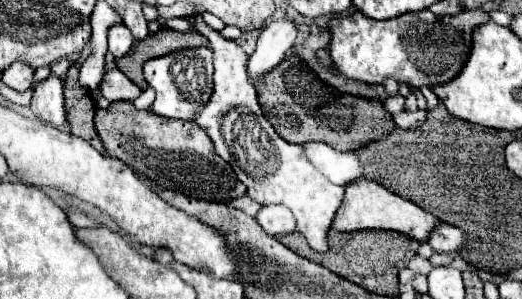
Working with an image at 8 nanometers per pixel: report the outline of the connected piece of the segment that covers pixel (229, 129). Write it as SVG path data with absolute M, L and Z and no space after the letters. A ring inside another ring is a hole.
M191 16L187 20L193 24L197 32L209 38L215 66L213 94L207 106L203 106L203 110L199 110L199 114L195 116L195 122L207 132L207 136L215 144L217 154L233 168L237 178L245 184L247 194L263 206L265 204L287 206L297 220L295 230L307 238L313 250L325 252L327 232L331 228L337 208L341 206L345 188L323 178L323 174L319 174L319 170L315 170L315 166L305 158L303 146L285 142L269 126L257 102L257 92L247 76L249 56L233 40L225 40L217 30L201 22L201 16ZM239 106L245 106L249 112L227 112Z

